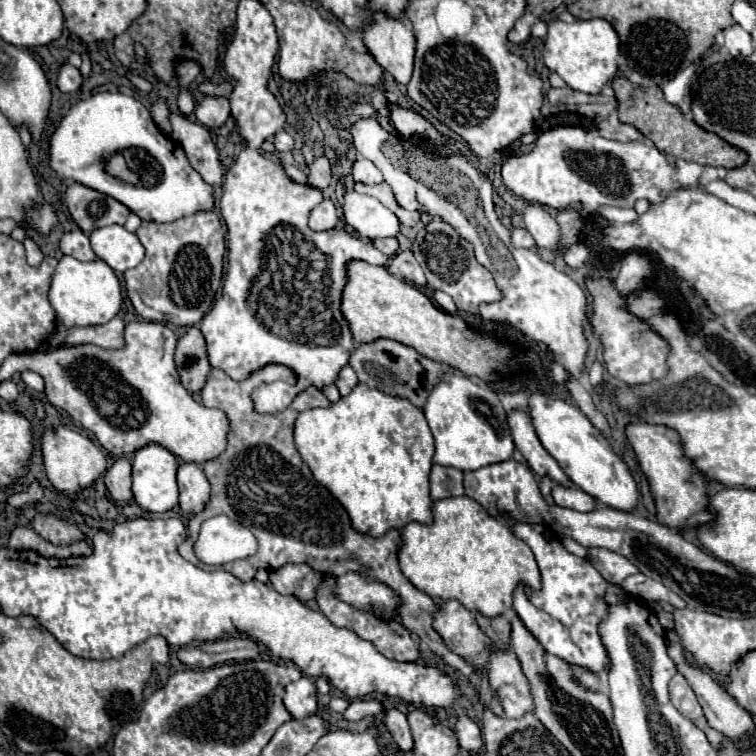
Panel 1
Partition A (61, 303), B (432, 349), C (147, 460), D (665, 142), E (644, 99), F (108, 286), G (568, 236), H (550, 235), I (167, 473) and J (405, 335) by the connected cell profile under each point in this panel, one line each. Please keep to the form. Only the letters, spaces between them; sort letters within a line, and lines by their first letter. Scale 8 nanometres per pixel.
A F
B J
C I
D E
G
H

